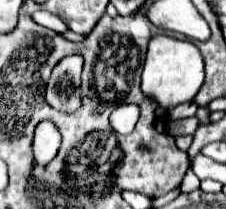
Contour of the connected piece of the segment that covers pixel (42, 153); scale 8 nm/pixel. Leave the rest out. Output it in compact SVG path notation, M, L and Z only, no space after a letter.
M42 121L32 139L32 153L34 153L34 165L46 165L56 157L60 149L60 131L52 121Z

